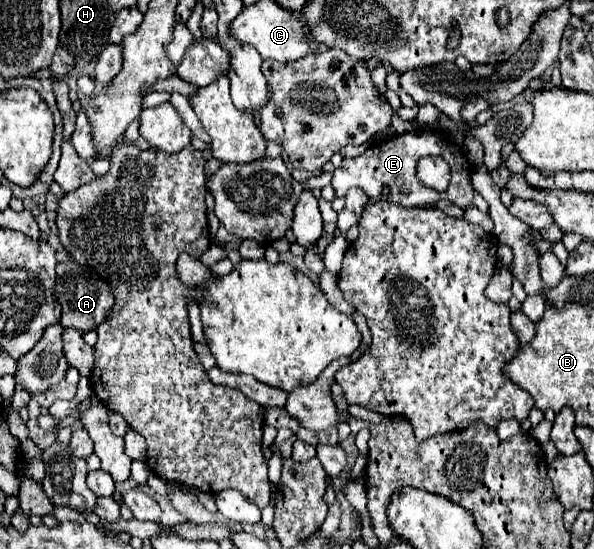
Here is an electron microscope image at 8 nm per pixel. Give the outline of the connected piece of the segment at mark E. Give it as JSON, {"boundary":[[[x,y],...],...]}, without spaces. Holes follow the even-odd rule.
{"boundary":[[[425,128],[419,132],[391,136],[383,142],[367,148],[357,158],[345,158],[343,166],[333,172],[331,186],[335,188],[337,196],[345,196],[351,186],[359,186],[367,192],[369,198],[381,198],[383,190],[387,190],[387,198],[391,202],[401,204],[401,206],[409,206],[409,208],[411,206],[425,206],[425,204],[433,206],[433,204],[437,204],[437,200],[451,200],[453,204],[457,204],[459,208],[465,210],[465,208],[473,206],[473,188],[471,188],[469,176],[471,176],[471,164],[467,162],[461,146],[445,136],[439,136],[437,130]],[[423,156],[441,156],[449,164],[451,182],[449,182],[449,188],[445,190],[445,194],[439,194],[437,190],[427,188],[417,180],[417,160]]]}

